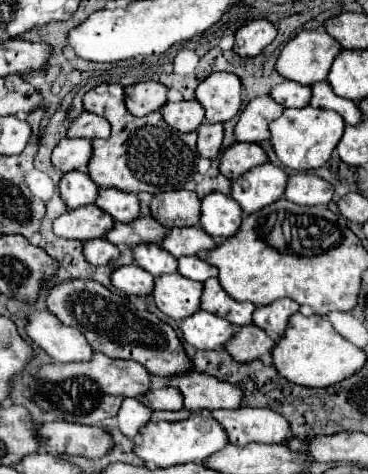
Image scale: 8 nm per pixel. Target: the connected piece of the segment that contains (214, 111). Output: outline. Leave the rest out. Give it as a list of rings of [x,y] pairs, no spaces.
[[[211,73],[199,83],[195,95],[205,107],[209,123],[225,123],[233,119],[243,105],[241,79],[233,73]]]

